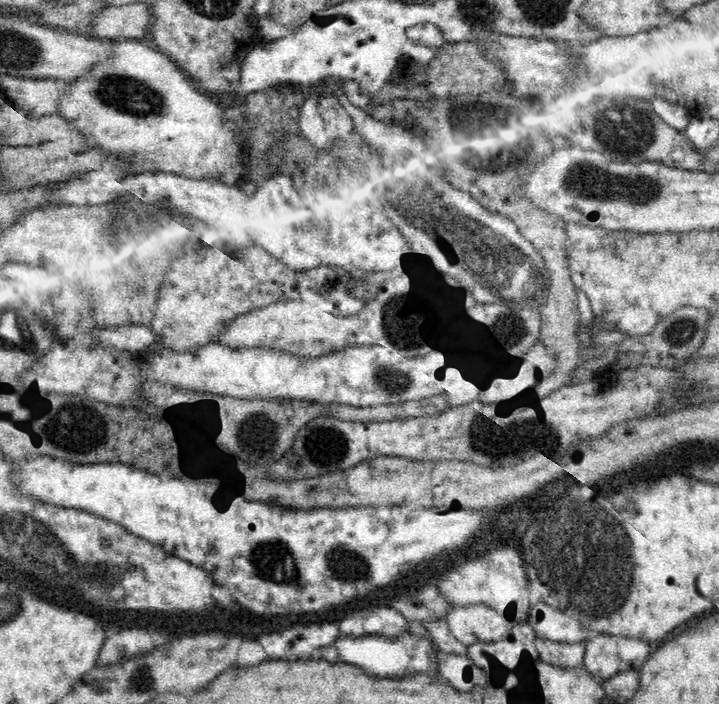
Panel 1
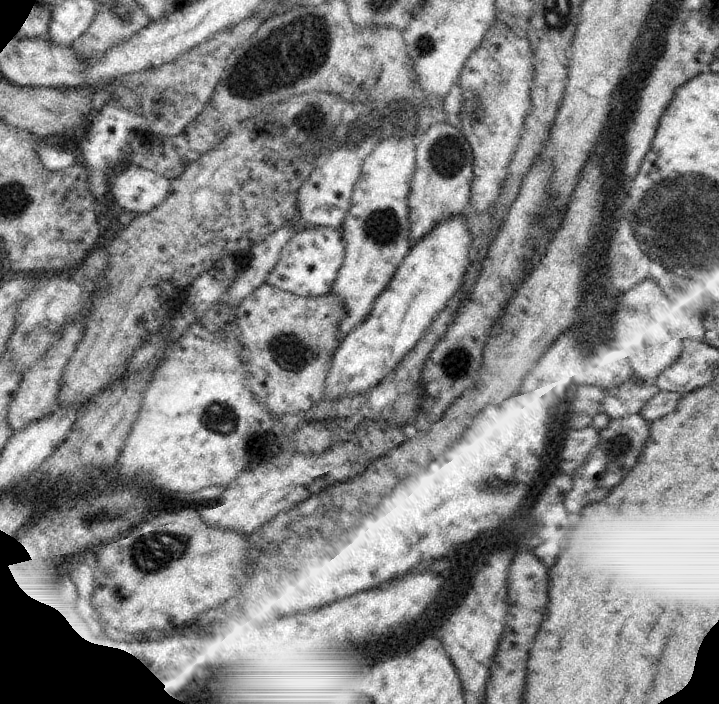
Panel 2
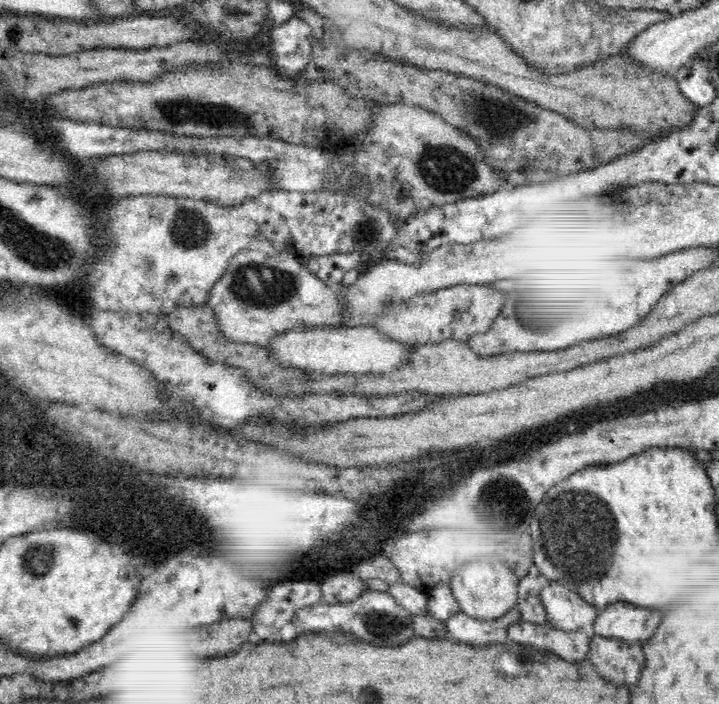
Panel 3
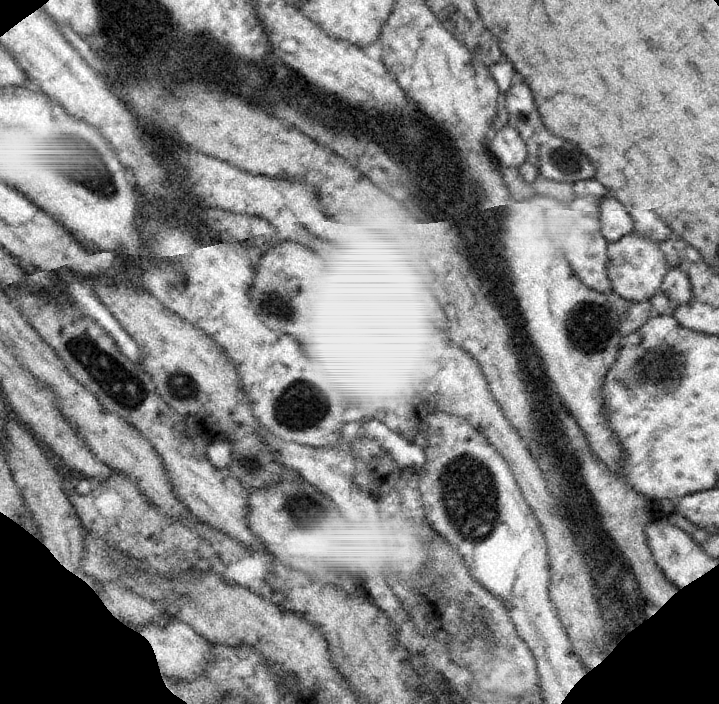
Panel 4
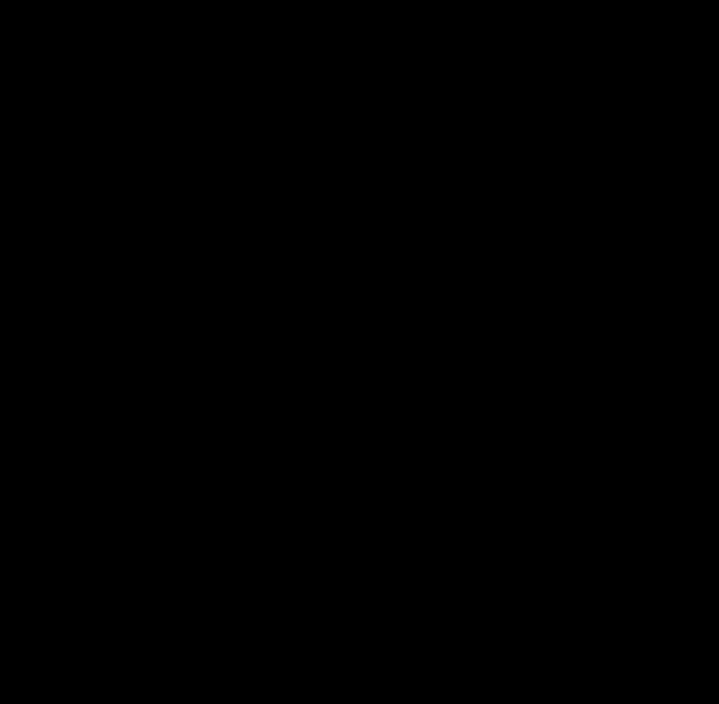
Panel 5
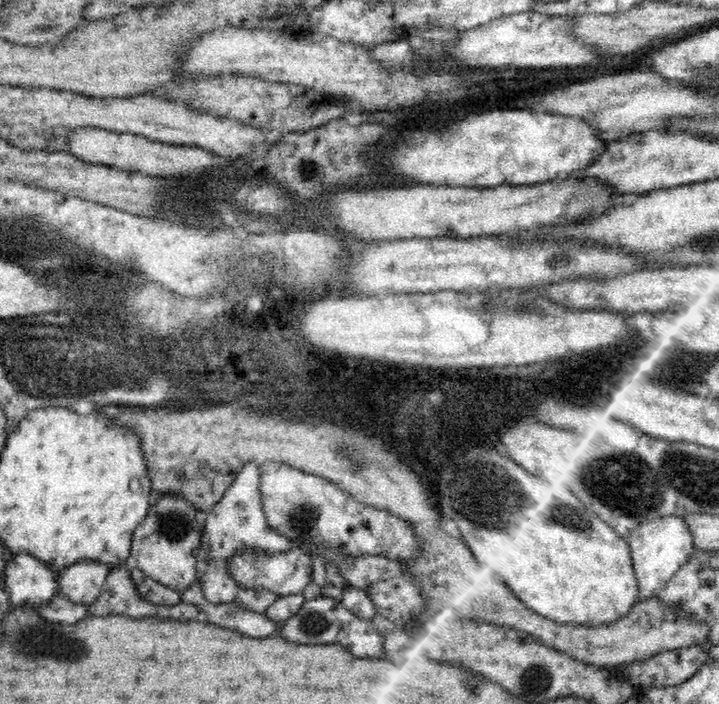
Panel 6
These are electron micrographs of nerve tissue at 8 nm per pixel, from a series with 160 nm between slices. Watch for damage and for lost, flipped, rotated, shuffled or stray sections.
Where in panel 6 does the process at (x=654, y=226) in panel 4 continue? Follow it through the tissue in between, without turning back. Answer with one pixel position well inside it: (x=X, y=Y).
(x=234, y=616)

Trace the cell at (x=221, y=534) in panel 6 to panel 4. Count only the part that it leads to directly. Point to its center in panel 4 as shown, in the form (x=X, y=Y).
(x=615, y=220)

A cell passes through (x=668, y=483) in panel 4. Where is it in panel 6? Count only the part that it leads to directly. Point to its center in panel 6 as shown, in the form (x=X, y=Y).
(x=70, y=489)

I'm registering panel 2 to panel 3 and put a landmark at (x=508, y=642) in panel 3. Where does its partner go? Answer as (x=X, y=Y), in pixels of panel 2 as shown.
(x=699, y=353)

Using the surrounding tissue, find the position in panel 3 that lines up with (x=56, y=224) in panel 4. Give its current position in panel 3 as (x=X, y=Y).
(x=82, y=195)

